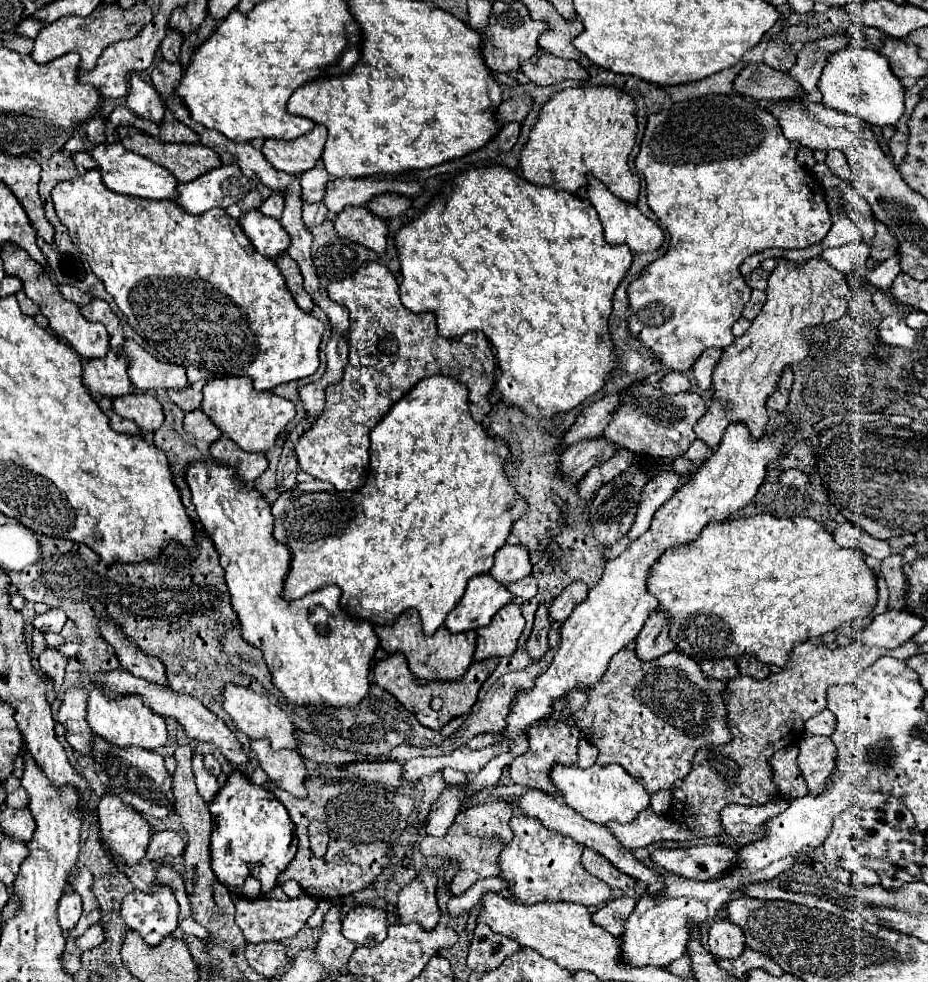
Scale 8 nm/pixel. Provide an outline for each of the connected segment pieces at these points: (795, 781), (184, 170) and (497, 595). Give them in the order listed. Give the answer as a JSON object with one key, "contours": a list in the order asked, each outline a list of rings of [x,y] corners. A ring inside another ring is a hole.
{"contours":[[[[787,746],[783,750],[777,750],[769,758],[769,764],[773,766],[775,784],[779,786],[779,794],[787,794],[791,798],[807,794],[805,778],[801,776],[801,770],[797,766],[797,754],[799,754],[797,746]]],[[[119,128],[119,138],[121,138],[121,144],[125,148],[129,148],[131,152],[139,154],[139,156],[145,156],[149,160],[153,160],[155,164],[163,166],[165,170],[169,170],[179,182],[191,182],[195,178],[199,178],[201,174],[221,166],[221,160],[219,156],[207,148],[207,146],[201,146],[201,144],[165,144],[161,140],[155,140],[153,136],[147,136],[147,134],[141,134],[137,132],[135,128]]],[[[479,574],[469,580],[465,596],[459,604],[447,614],[445,626],[451,632],[467,632],[477,630],[491,622],[499,608],[509,604],[513,594],[497,582],[491,574]]]]}

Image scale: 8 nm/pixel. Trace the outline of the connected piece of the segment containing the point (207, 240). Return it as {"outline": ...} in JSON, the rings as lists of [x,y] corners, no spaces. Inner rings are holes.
{"outline":[[[89,170],[81,176],[75,176],[73,180],[61,182],[53,188],[53,206],[55,212],[59,216],[59,220],[67,226],[69,236],[73,240],[73,244],[77,246],[77,250],[81,254],[85,254],[85,258],[89,260],[89,266],[93,268],[93,274],[105,284],[105,290],[113,296],[115,304],[121,308],[121,312],[127,316],[129,326],[153,348],[157,348],[167,362],[175,362],[181,364],[181,356],[185,356],[185,368],[187,368],[187,378],[191,384],[199,382],[199,380],[211,380],[211,378],[221,378],[221,376],[251,376],[255,382],[255,390],[273,390],[279,384],[285,382],[293,382],[299,378],[307,378],[311,374],[315,374],[315,370],[319,368],[319,342],[321,336],[325,332],[325,326],[321,320],[317,320],[315,316],[303,312],[291,292],[285,286],[285,278],[281,276],[279,268],[275,266],[273,260],[261,256],[251,240],[245,236],[245,232],[241,230],[237,220],[231,220],[231,216],[223,210],[223,208],[213,208],[207,210],[205,214],[189,214],[185,212],[177,202],[171,200],[141,200],[141,198],[133,198],[133,196],[123,196],[123,194],[115,194],[111,192],[103,180],[101,180],[101,172],[99,170]]]}

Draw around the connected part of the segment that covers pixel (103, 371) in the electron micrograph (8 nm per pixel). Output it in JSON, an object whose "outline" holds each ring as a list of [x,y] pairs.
{"outline":[[[115,346],[113,352],[109,352],[107,356],[103,358],[91,358],[85,368],[83,368],[83,384],[89,392],[93,394],[105,394],[109,398],[115,398],[115,396],[123,396],[123,394],[129,394],[131,392],[131,380],[127,376],[127,368],[129,368],[129,362],[131,358],[125,354],[123,346]]]}

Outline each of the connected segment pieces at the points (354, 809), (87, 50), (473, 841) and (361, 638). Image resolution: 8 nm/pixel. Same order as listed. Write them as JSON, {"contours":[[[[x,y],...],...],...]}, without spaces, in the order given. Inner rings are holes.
{"contours":[[[[309,776],[305,780],[305,788],[309,792],[307,798],[295,798],[293,794],[275,788],[267,782],[267,788],[283,802],[287,808],[291,822],[295,824],[295,832],[299,838],[299,852],[293,862],[285,868],[285,872],[277,878],[277,886],[283,886],[287,880],[295,880],[301,888],[313,898],[329,898],[341,900],[343,896],[351,896],[363,888],[367,888],[387,866],[391,844],[401,836],[407,826],[407,818],[411,816],[415,802],[399,794],[385,784],[359,780],[325,780],[321,776]],[[329,802],[331,802],[331,838],[329,850],[323,858],[315,858],[309,850],[307,826],[311,820],[329,820]],[[343,852],[349,856],[347,862],[337,862],[335,854]]],[[[139,2],[135,4],[133,8],[125,10],[125,8],[119,8],[117,4],[101,4],[97,6],[89,18],[79,18],[79,16],[65,16],[53,24],[47,24],[45,28],[39,30],[37,34],[37,40],[35,40],[35,48],[31,52],[31,58],[37,62],[37,64],[45,64],[45,62],[51,62],[67,52],[79,52],[81,54],[81,70],[87,72],[87,70],[93,70],[95,64],[97,64],[97,58],[101,56],[101,52],[113,44],[113,42],[119,42],[119,40],[129,40],[133,36],[139,34],[139,30],[149,24],[153,18],[151,14],[151,8],[145,4],[145,2]]],[[[501,798],[493,802],[477,804],[457,814],[453,828],[449,828],[445,838],[433,838],[429,835],[421,841],[420,851],[423,856],[443,856],[457,864],[457,872],[453,874],[449,884],[455,896],[469,890],[479,878],[495,878],[501,874],[499,854],[503,850],[503,844],[509,844],[513,838],[513,832],[509,828],[511,812],[513,812],[511,804]]],[[[199,460],[199,462],[187,466],[187,470],[185,470],[185,482],[187,482],[189,490],[191,490],[191,502],[193,502],[193,506],[195,506],[195,512],[197,512],[197,516],[199,516],[201,524],[205,526],[207,536],[213,540],[213,544],[215,544],[215,548],[217,548],[217,552],[219,552],[219,556],[221,556],[221,566],[225,568],[225,580],[227,580],[229,592],[231,592],[231,604],[233,604],[233,610],[237,612],[237,616],[239,616],[239,620],[241,620],[243,638],[245,638],[245,642],[249,642],[251,646],[255,646],[255,648],[259,648],[259,650],[263,652],[265,662],[267,662],[267,666],[269,666],[269,672],[271,672],[271,676],[273,676],[273,684],[285,694],[285,698],[287,698],[289,702],[295,702],[295,704],[329,704],[329,706],[353,706],[353,704],[359,704],[359,700],[365,698],[365,696],[369,694],[369,676],[371,676],[373,652],[375,652],[375,648],[377,648],[377,644],[379,644],[377,634],[373,632],[373,626],[371,626],[367,620],[355,620],[355,618],[347,616],[345,610],[341,610],[341,604],[339,604],[341,588],[335,586],[335,584],[329,584],[329,586],[325,586],[325,588],[321,588],[321,590],[315,590],[315,592],[311,592],[311,594],[307,594],[307,596],[303,596],[303,598],[299,598],[299,600],[283,600],[283,584],[285,584],[285,576],[287,576],[287,572],[289,572],[291,558],[293,558],[293,556],[291,556],[291,550],[289,550],[287,544],[281,544],[281,542],[277,542],[277,540],[273,538],[273,514],[271,514],[271,506],[265,502],[265,498],[261,496],[261,492],[257,492],[255,488],[249,488],[249,486],[235,474],[235,468],[233,468],[233,466],[229,466],[229,464],[217,464],[217,466],[215,466],[213,462],[201,462],[201,460]],[[311,606],[323,606],[323,608],[329,612],[329,620],[327,620],[329,626],[321,628],[321,626],[317,626],[317,624],[313,624],[313,622],[309,620],[309,610],[311,610]]]]}

